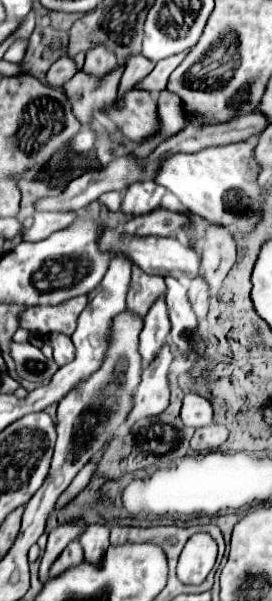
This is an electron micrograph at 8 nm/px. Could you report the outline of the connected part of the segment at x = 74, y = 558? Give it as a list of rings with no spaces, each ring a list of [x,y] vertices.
[[[75,539],[75,541],[71,541],[69,545],[67,545],[67,549],[59,555],[59,559],[53,563],[53,567],[51,567],[51,577],[55,579],[57,575],[61,575],[61,571],[67,571],[69,567],[77,567],[77,563],[81,563],[83,561],[83,549],[81,549],[81,545],[79,545],[79,541]]]

